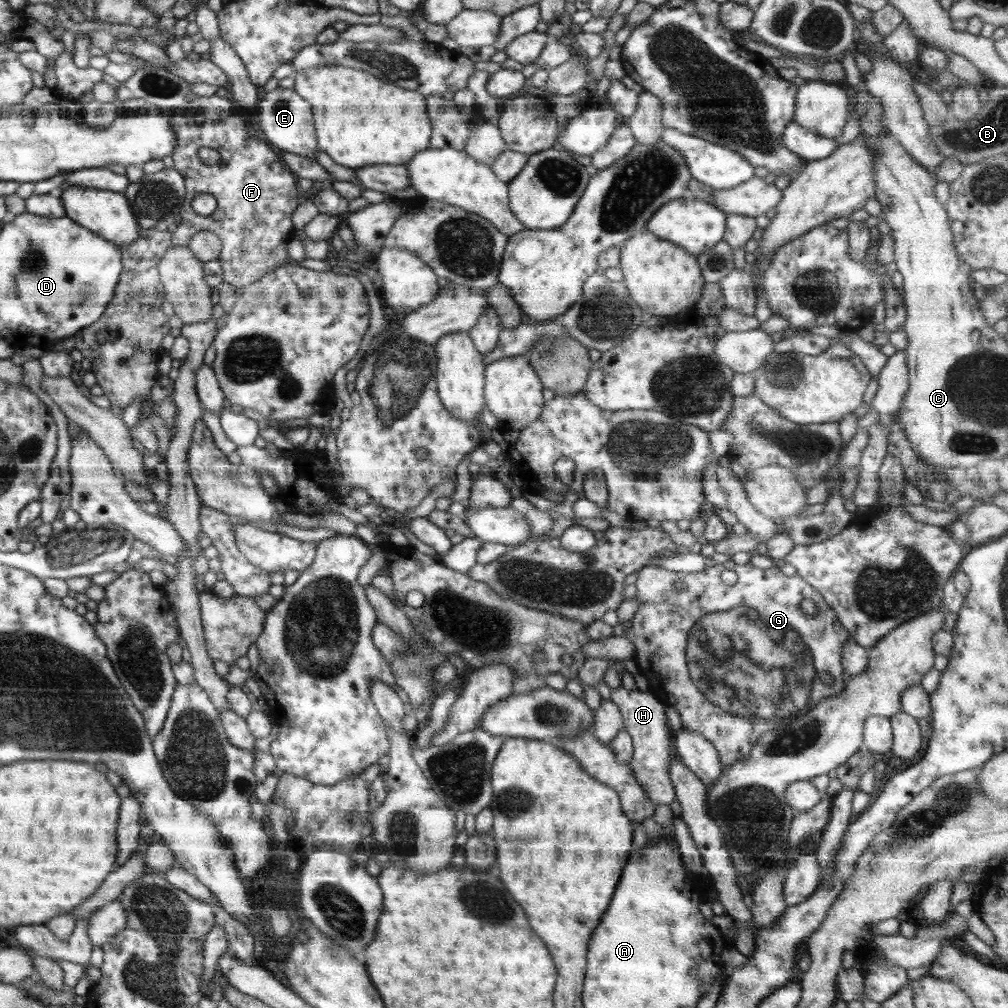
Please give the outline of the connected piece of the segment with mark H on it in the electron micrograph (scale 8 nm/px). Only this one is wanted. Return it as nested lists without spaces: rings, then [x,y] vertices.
[[[620,686],[611,689],[611,701],[618,706],[621,712],[623,727],[632,737],[633,756],[630,759],[631,770],[638,783],[648,791],[648,799],[653,804],[666,805],[675,800],[675,790],[669,780],[668,764],[671,756],[676,756],[672,745],[674,733],[665,718],[664,704],[650,692],[626,690]]]

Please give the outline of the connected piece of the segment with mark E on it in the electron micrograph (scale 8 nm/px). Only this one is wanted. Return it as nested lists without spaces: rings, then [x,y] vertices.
[[[277,87],[269,92],[264,92],[264,98],[257,102],[259,110],[259,133],[276,150],[291,152],[294,155],[308,157],[316,160],[319,150],[313,125],[312,107],[294,89]]]

